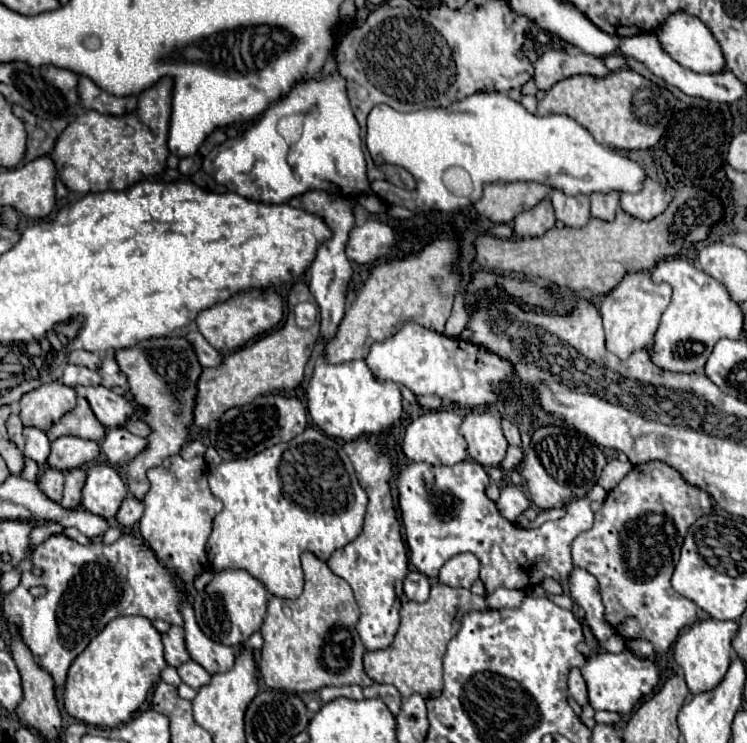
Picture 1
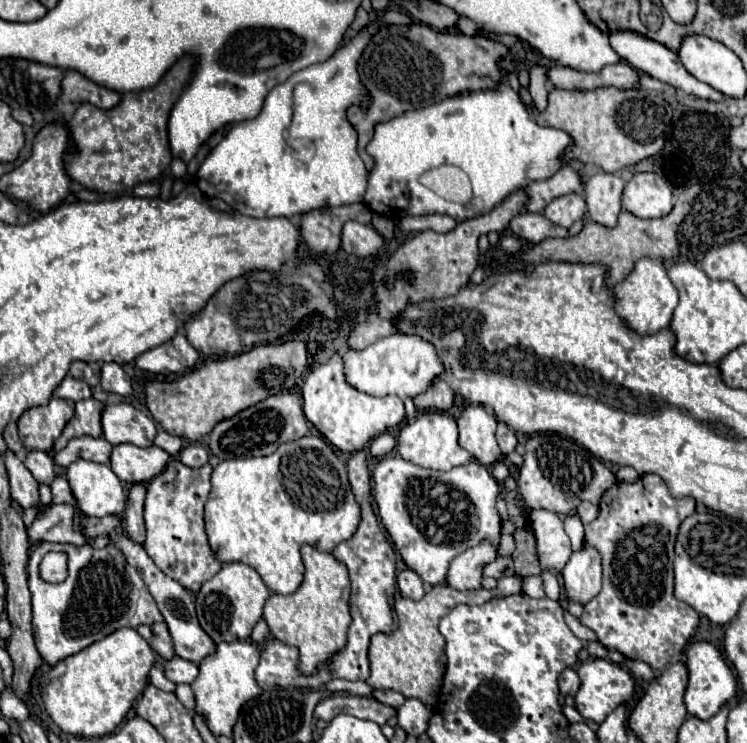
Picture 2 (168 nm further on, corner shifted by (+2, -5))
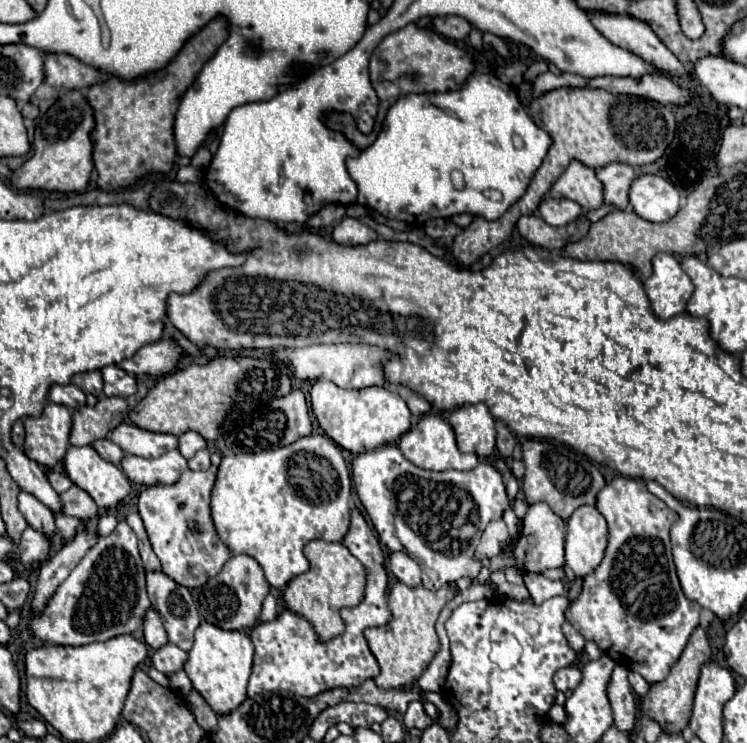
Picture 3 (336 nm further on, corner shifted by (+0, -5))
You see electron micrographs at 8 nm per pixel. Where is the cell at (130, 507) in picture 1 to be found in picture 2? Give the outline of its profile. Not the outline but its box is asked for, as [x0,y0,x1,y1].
[78,516,120,540]

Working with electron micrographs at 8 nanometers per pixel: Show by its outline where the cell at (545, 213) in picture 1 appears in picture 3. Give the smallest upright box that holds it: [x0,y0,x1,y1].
[516,214,590,250]

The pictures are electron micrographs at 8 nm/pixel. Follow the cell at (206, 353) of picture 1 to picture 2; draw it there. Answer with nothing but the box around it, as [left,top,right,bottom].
[136,328,198,374]

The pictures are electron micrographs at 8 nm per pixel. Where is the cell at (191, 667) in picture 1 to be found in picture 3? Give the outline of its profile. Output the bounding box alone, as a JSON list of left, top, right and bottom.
[152,644,188,676]

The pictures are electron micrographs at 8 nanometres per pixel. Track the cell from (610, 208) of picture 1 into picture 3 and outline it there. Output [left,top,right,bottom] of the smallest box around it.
[596,164,636,210]

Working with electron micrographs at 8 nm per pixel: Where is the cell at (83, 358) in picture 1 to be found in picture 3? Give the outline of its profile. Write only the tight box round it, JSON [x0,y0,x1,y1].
[72,370,102,396]

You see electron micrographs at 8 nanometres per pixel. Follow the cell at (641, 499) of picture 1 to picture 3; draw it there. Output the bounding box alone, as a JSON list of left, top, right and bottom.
[566,476,700,684]

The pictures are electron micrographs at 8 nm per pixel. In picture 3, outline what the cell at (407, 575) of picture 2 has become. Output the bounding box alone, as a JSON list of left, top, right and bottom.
[388,552,422,588]

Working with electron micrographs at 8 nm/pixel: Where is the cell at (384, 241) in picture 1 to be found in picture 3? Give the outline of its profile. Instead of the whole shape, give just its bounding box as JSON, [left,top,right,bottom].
[332,218,378,246]

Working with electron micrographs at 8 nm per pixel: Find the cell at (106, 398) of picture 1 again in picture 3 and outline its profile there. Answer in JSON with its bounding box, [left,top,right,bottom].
[110,422,176,458]

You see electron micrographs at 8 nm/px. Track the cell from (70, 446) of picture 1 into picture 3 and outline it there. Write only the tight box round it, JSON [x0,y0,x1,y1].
[92,438,124,464]

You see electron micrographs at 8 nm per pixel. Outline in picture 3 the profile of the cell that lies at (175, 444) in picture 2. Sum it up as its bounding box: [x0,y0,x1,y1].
[178,432,206,458]

